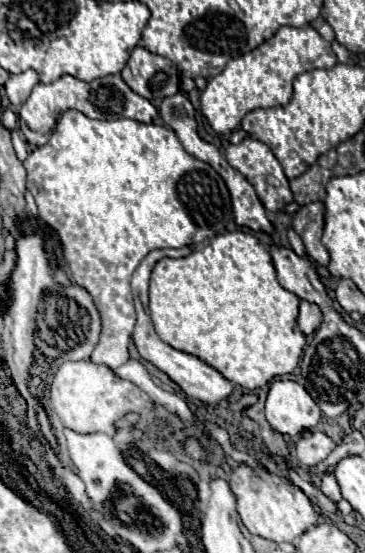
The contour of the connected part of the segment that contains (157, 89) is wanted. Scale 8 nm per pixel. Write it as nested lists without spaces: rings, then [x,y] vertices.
[[[136,46],[130,54],[126,68],[122,70],[126,84],[146,96],[150,102],[172,96],[180,90],[178,68],[164,56],[156,56],[142,46]]]

